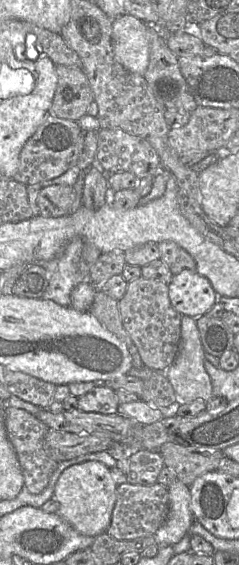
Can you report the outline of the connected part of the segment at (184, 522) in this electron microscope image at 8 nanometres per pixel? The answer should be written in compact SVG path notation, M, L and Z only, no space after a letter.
M176 480L168 487L170 508L165 523L156 531L154 538L159 547L173 546L189 534L194 516L191 510L190 489Z

